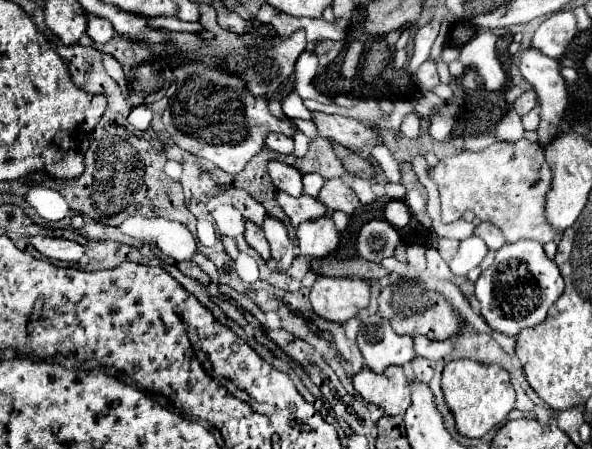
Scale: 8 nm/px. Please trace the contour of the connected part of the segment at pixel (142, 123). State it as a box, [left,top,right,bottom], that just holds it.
[129,106,153,130]

